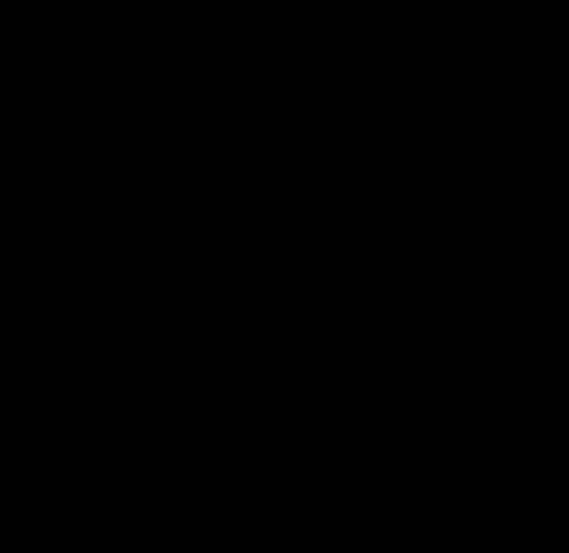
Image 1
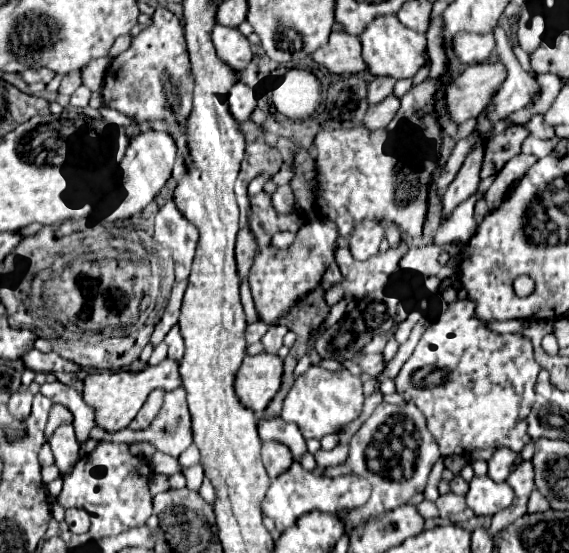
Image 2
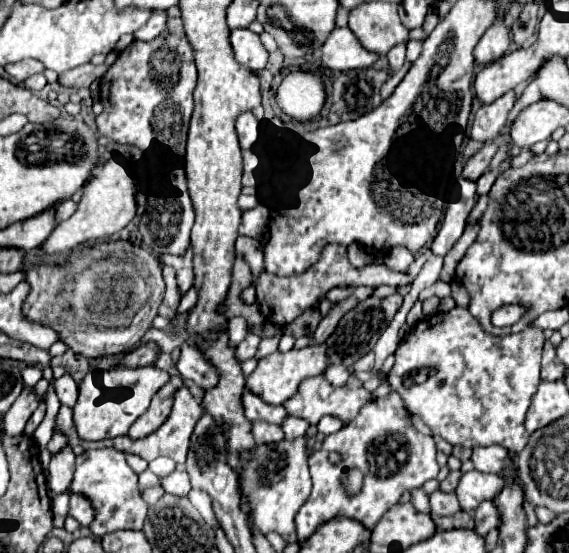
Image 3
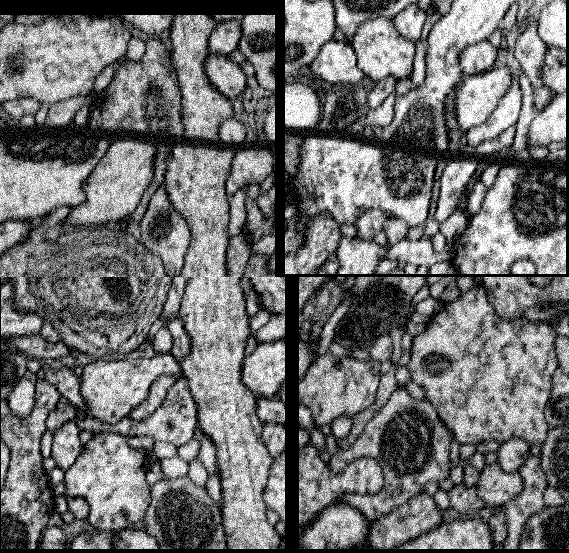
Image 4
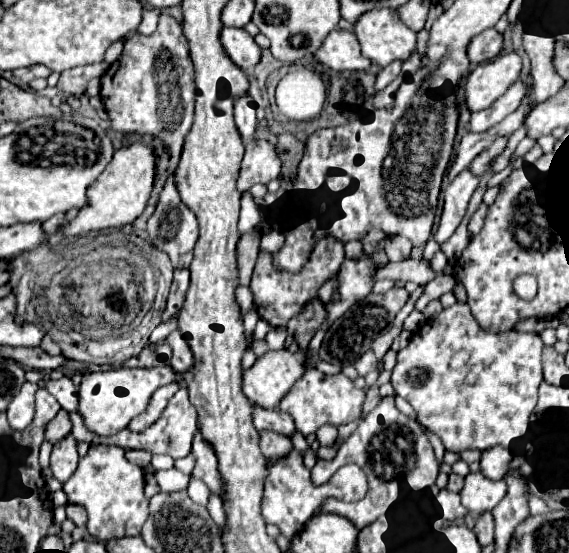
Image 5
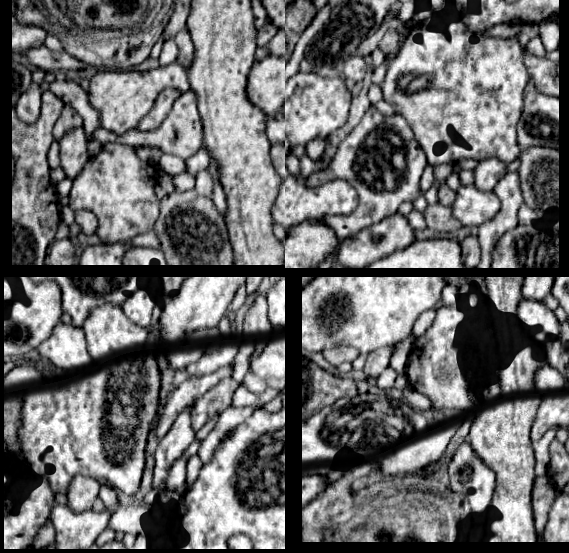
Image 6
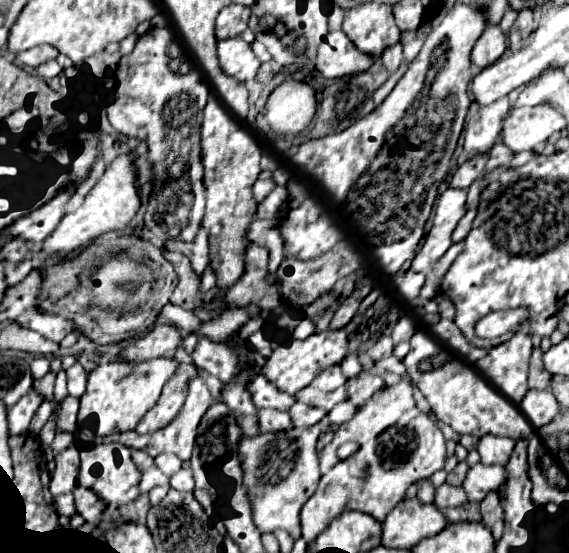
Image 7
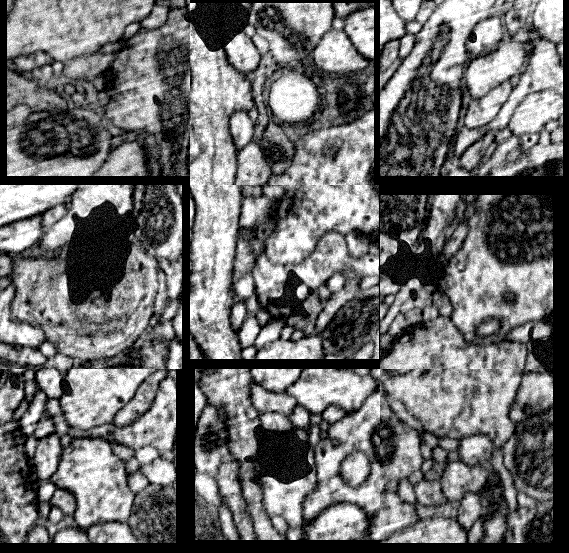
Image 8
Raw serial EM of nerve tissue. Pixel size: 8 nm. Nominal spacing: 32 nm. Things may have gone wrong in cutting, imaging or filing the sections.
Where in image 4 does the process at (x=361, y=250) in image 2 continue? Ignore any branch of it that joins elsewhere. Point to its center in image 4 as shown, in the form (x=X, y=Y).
(x=369, y=224)

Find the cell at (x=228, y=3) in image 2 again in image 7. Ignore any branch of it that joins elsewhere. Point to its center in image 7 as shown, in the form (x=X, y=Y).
(x=232, y=22)

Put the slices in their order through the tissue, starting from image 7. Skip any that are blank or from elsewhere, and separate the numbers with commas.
7, 3, 8, 5, 4, 6, 2

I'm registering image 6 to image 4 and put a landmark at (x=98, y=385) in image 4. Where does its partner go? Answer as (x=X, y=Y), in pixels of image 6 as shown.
(x=104, y=96)

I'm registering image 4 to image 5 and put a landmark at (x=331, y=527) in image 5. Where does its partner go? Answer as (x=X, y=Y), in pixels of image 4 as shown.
(x=346, y=519)

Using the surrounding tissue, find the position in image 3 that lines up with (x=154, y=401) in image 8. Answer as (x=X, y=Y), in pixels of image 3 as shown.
(x=169, y=411)

